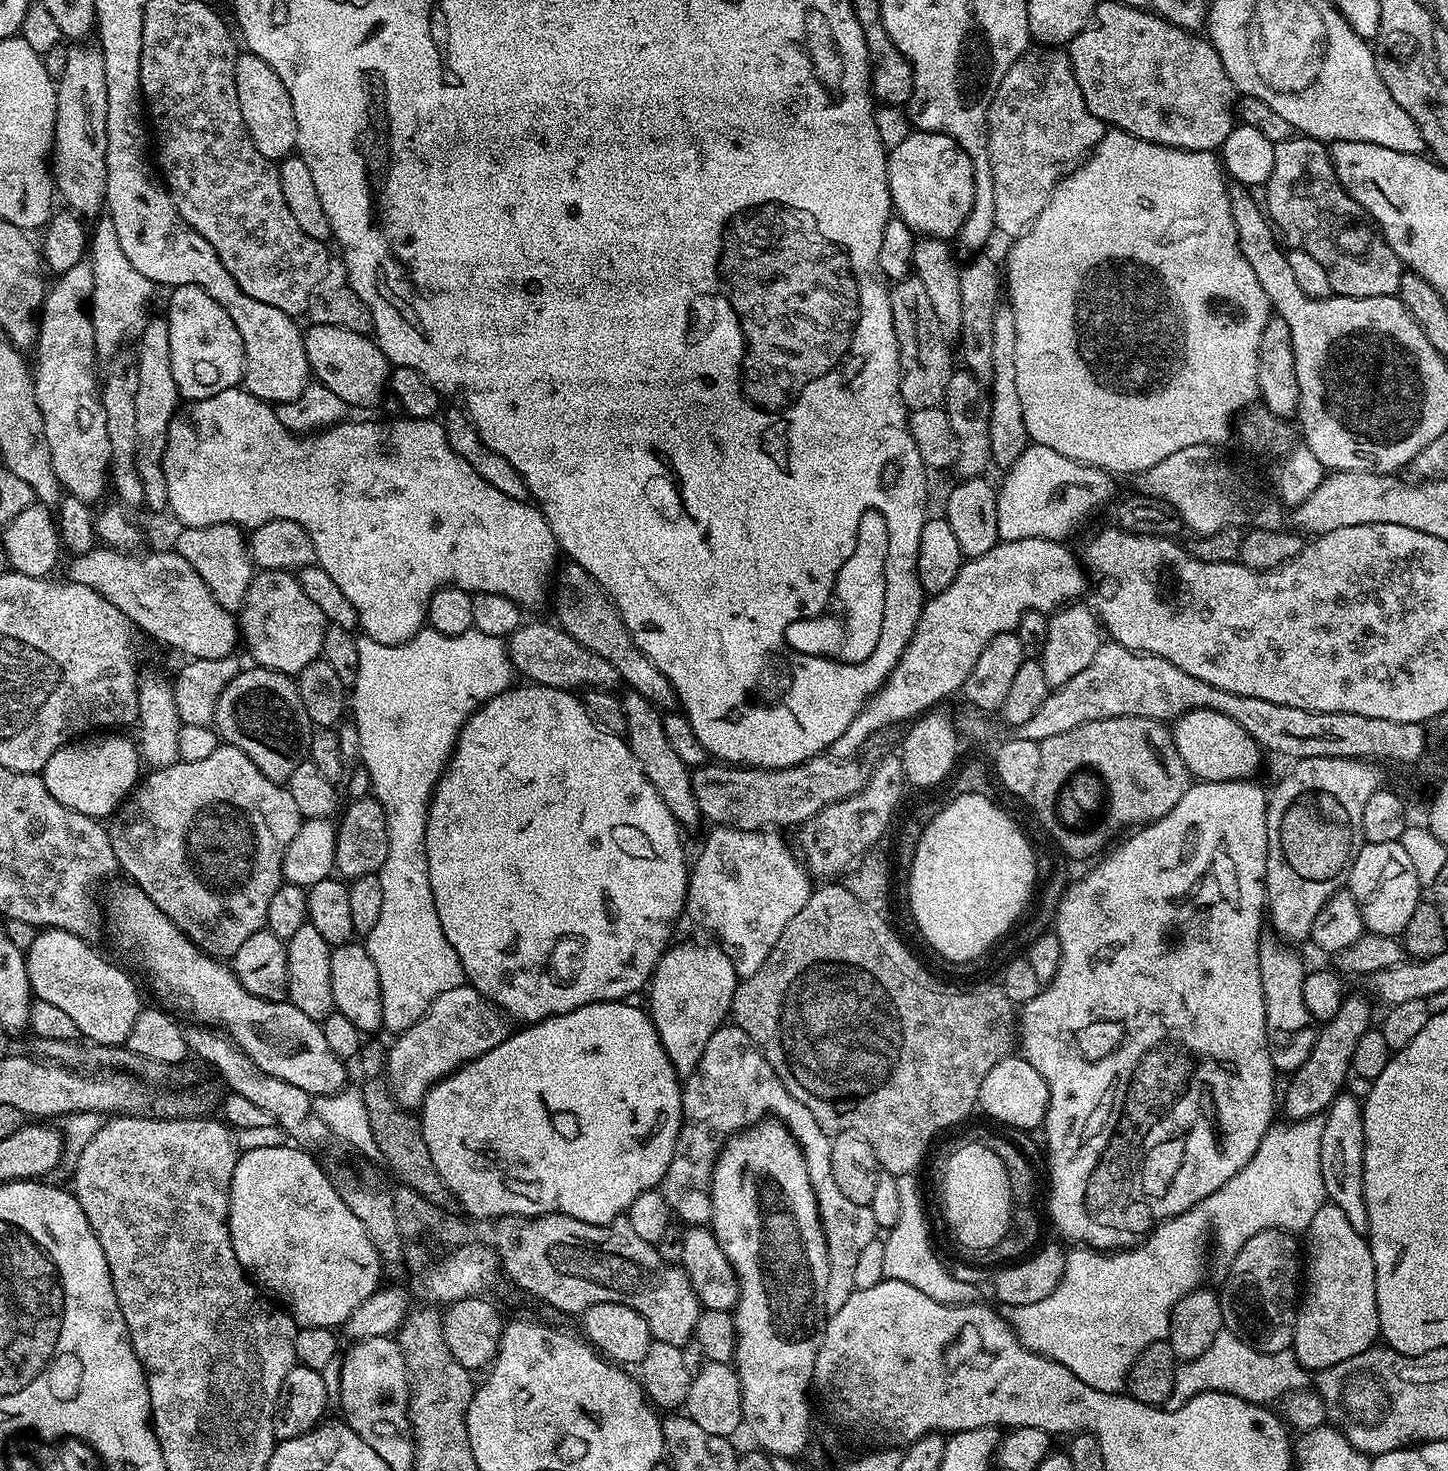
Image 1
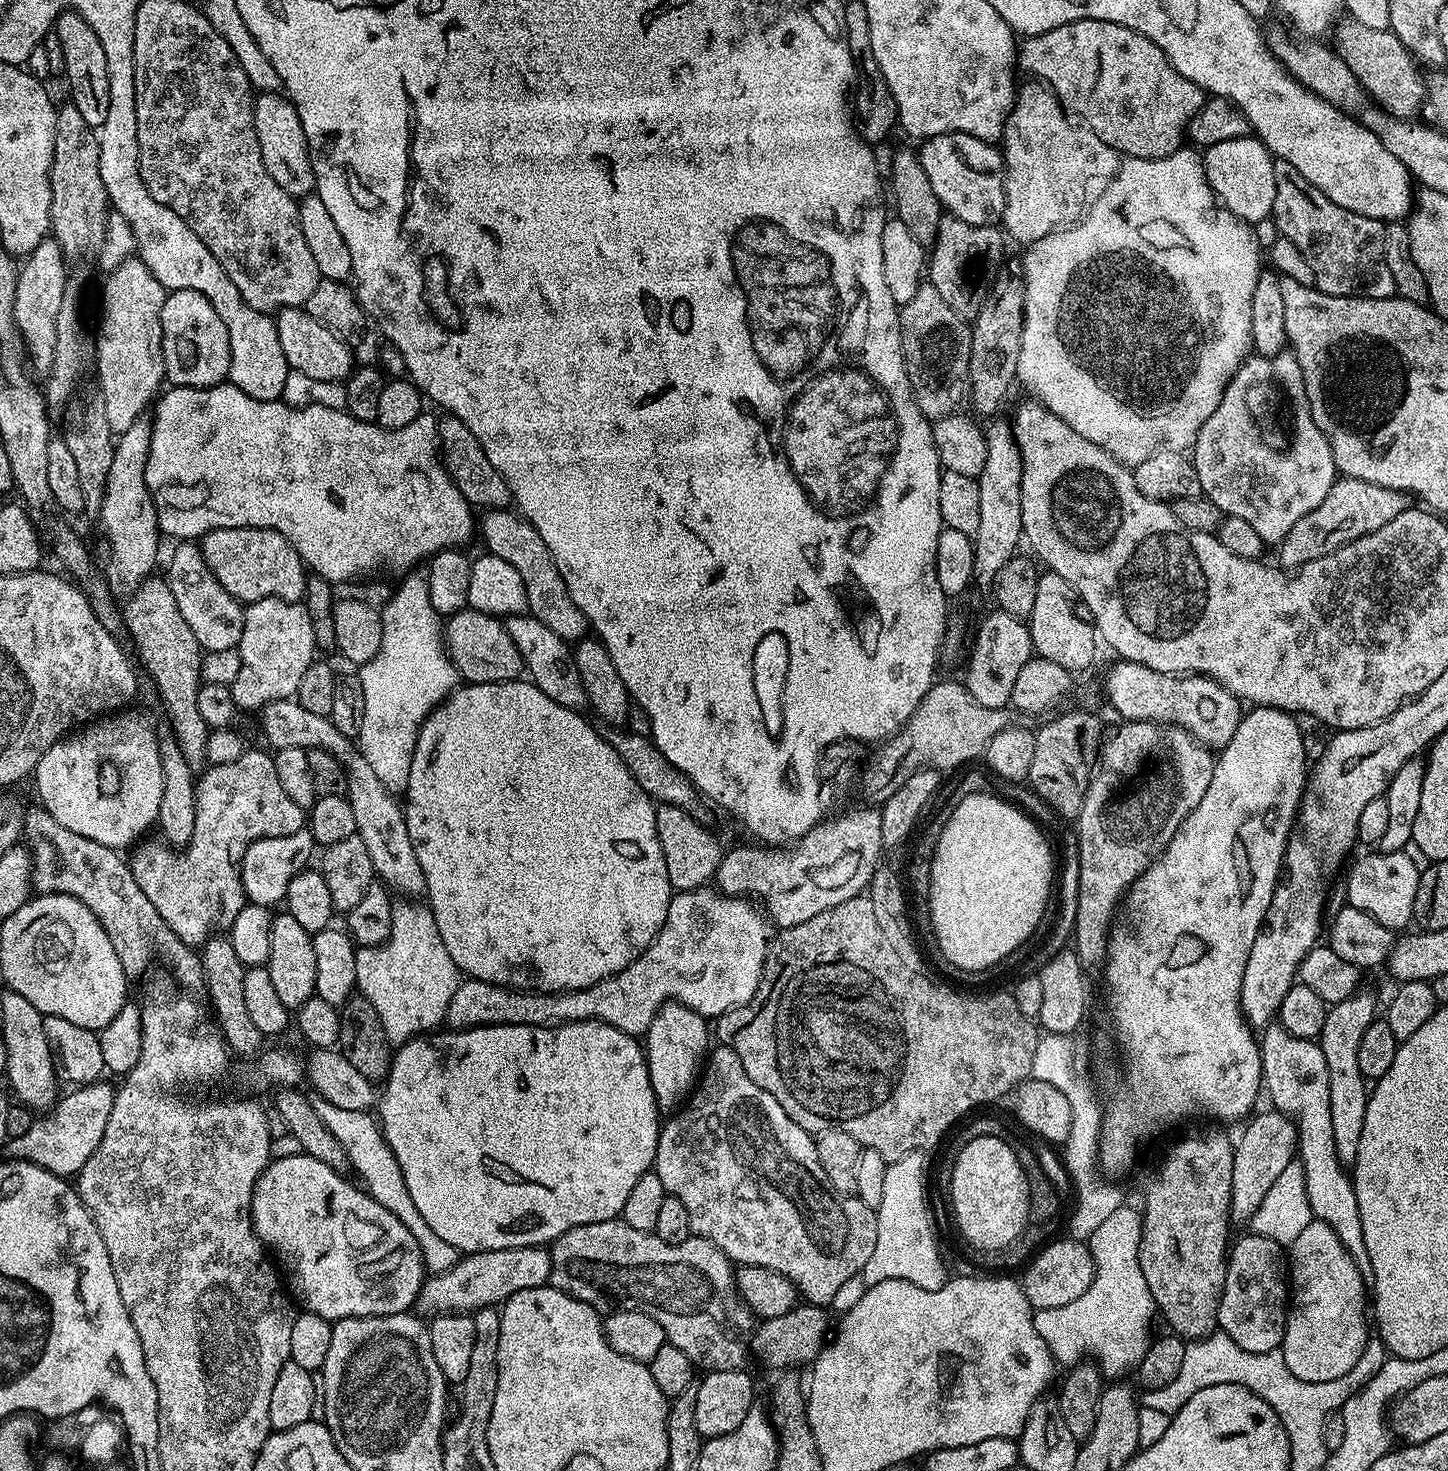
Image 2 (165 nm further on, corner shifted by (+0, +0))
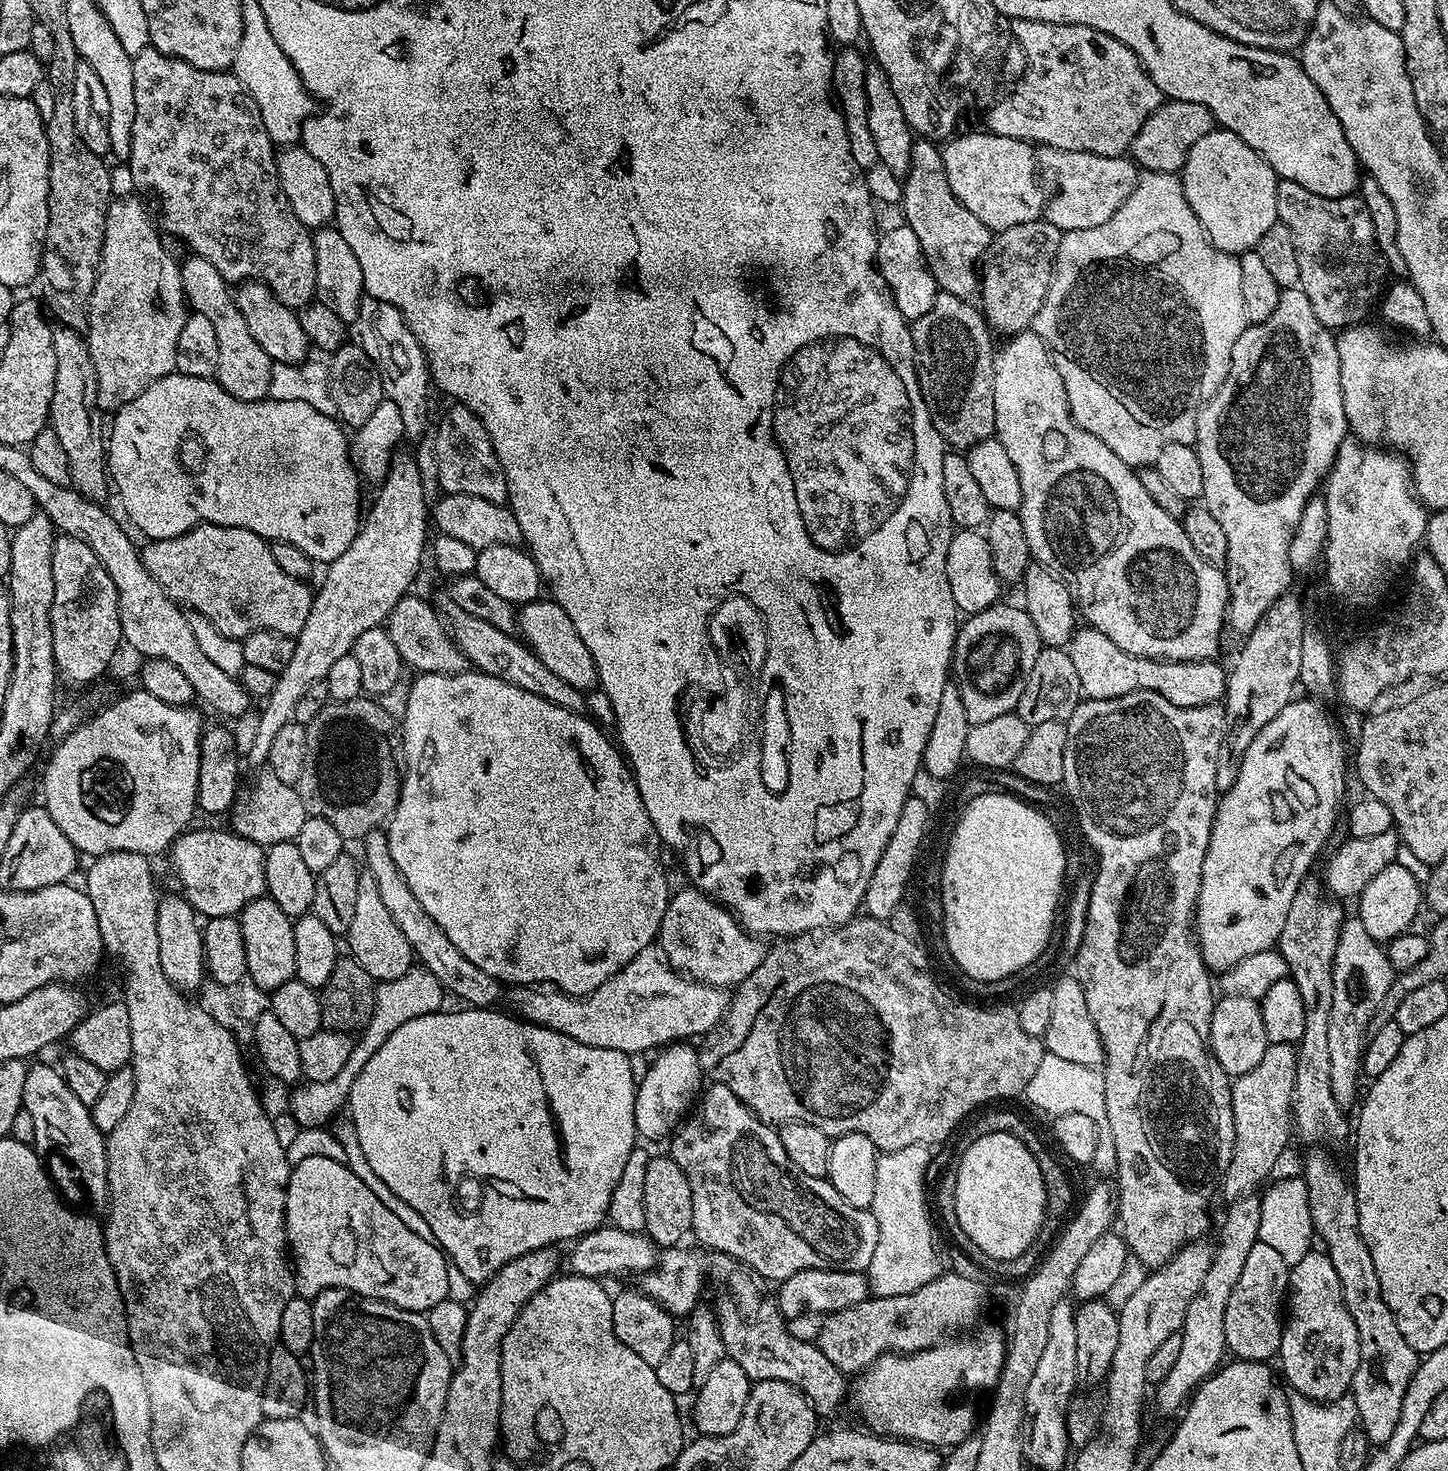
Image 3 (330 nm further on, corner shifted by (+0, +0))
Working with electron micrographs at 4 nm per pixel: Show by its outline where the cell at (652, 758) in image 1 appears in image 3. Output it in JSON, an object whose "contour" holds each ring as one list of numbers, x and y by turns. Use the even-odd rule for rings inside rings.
{"contour":[[541,598,529,604,519,605,518,608,518,628,522,633,533,654,546,666,546,670,558,674,562,682,570,682,580,692,587,693,597,687,596,663,586,650,586,642,578,638,578,630,574,630,574,622,570,622,570,614,562,610,555,600,551,598]]}

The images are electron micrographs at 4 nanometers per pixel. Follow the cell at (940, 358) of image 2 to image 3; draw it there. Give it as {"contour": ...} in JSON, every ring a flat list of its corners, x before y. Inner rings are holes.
{"contour":[[937,291,934,306,922,318,911,321,910,327,922,398,945,445,967,450,978,442,993,439,996,434,994,333,983,311,965,297]]}

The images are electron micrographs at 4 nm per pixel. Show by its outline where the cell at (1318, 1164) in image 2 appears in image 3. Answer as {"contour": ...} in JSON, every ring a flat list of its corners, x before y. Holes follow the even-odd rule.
{"contour":[[1312,1150,1312,1153,1304,1160,1304,1169,1302,1175,1306,1182,1306,1190,1310,1198,1310,1218,1312,1219,1312,1227,1315,1235,1324,1245,1323,1251,1330,1258,1330,1262,1334,1266,1334,1270,1338,1273,1338,1282,1342,1282,1342,1298,1346,1302,1346,1310,1350,1310,1350,1318,1354,1318,1354,1326,1358,1330,1358,1350,1360,1357,1358,1358,1358,1370,1354,1370,1354,1378,1350,1385,1350,1394,1356,1403,1356,1414,1358,1417,1359,1427,1362,1429,1364,1436,1368,1439,1369,1445,1379,1446,1384,1444,1390,1438,1390,1434,1394,1434,1394,1426,1398,1426,1398,1418,1402,1414,1402,1398,1406,1398,1406,1386,1410,1386,1410,1378,1414,1374,1418,1363,1418,1353,1412,1349,1410,1342,1406,1342,1406,1338,1402,1338,1402,1330,1398,1330,1398,1322,1394,1322,1394,1314,1390,1310,1390,1306,1386,1306,1386,1298,1382,1298,1382,1285,1378,1282,1378,1270,1374,1270,1374,1258,1370,1258,1370,1250,1366,1250,1366,1242,1360,1236,1360,1227,1358,1226,1358,1206,1356,1205,1356,1189,1346,1177,1340,1173,1340,1168,1327,1156,1327,1151]]}

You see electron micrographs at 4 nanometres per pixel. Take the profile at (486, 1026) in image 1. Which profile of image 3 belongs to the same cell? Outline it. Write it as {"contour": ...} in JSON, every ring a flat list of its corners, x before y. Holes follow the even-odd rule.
{"contour":[[651,947,639,952,614,978,602,982,587,996,569,996,540,986,512,986,507,989,506,1004,507,1000,507,1007,519,1019,566,1034,582,1046,637,1054,692,1038,688,1036,703,1037,728,1011,730,996,713,984,688,979]]}

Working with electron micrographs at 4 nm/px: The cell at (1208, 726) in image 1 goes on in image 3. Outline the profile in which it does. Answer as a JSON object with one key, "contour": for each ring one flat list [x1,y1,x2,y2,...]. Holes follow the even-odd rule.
{"contour":[[1091,626,1077,627,1066,651,1074,662,1080,691,1090,700,1118,698,1122,694,1150,690,1162,694,1162,698,1166,698,1166,702,1174,702,1174,706,1189,708,1215,704,1224,695,1226,668,1216,660,1155,660,1126,654,1126,650,1118,650,1106,634]]}

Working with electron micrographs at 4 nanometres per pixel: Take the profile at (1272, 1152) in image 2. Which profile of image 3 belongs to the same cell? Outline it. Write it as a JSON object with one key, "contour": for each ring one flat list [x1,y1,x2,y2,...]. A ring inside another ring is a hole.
{"contour":[[1259,1195,1242,1196,1227,1206,1228,1213,1220,1224,1220,1237,1214,1240,1210,1270,1206,1270,1198,1294,1194,1294,1190,1306,1186,1306,1186,1318,1179,1330,1182,1347,1178,1350,1178,1359,1174,1361,1170,1374,1166,1374,1164,1381,1154,1388,1156,1404,1164,1412,1179,1413,1192,1393,1217,1371,1222,1362,1220,1358,1226,1354,1226,1306,1230,1303,1230,1294,1234,1294,1234,1286,1238,1286,1238,1277,1250,1254,1250,1246,1260,1239,1258,1226,1262,1218]]}

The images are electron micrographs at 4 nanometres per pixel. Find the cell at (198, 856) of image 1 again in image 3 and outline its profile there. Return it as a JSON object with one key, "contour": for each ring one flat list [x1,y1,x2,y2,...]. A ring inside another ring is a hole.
{"contour":[[267,770,257,771,253,776,256,777,248,792,241,791,230,809,231,831,261,846,277,844,283,840,295,841,298,830,302,830,302,822,309,816,295,787,281,782,273,772]]}

